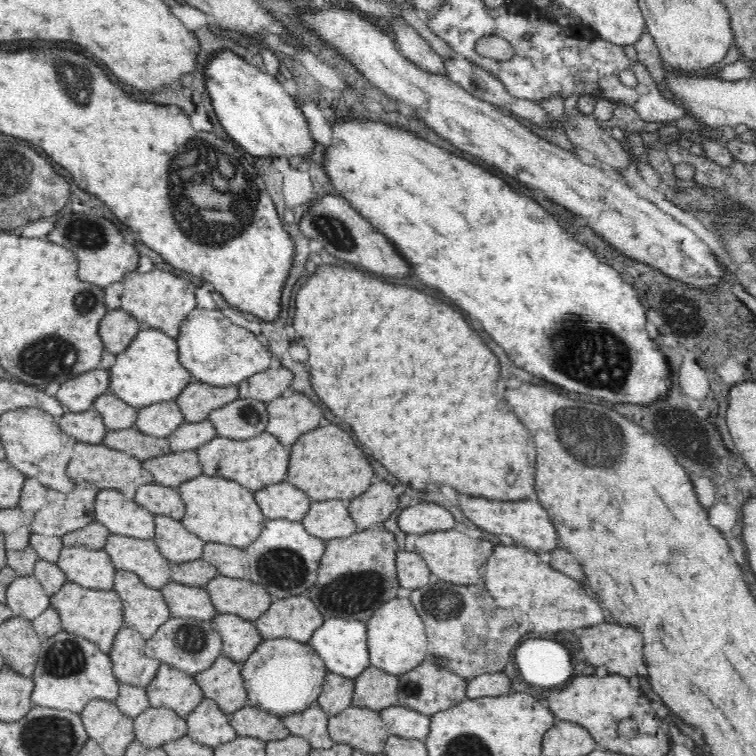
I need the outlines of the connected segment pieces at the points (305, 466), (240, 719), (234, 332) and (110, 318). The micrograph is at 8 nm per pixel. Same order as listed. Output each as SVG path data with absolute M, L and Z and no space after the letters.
M315 428L301 433L292 446L288 446L288 468L285 469L285 480L304 491L312 501L338 499L348 502L360 496L370 484L374 470L356 446L356 440L342 428Z
M250 704L231 713L229 722L240 737L252 737L268 742L282 740L291 735L280 717Z
M196 307L186 317L182 317L181 326L175 339L177 340L178 360L181 366L189 372L193 380L211 386L226 387L241 384L253 375L268 370L270 362L272 362L273 355L270 349L264 346L250 330L233 324L232 320L228 316L224 316L219 308L208 310Z
M110 309L100 322L99 334L105 350L112 355L124 352L140 331L141 323L122 309Z

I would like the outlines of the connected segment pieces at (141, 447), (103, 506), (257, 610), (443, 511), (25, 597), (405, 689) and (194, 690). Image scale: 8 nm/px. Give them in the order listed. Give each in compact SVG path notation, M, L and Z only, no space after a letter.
M135 426L114 431L108 430L101 442L107 448L128 453L141 462L150 461L154 457L165 456L166 453L171 452L167 437L145 435Z
M104 488L96 492L93 516L108 527L111 534L142 540L153 538L155 514L141 507L135 500L128 500L116 489Z
M218 574L204 586L217 614L236 615L254 621L274 599L250 578L234 579Z
M434 502L409 505L399 512L397 524L406 534L424 534L454 529L452 512Z
M18 575L6 589L6 605L18 617L33 621L50 606L50 597L34 575Z
M425 659L410 672L404 672L397 677L397 704L431 717L433 713L452 708L453 705L459 705L460 701L466 699L466 686L468 686L466 682L467 679L456 676L456 673L448 672L447 668L440 668L439 665Z
M164 663L158 666L156 676L145 686L145 696L150 706L170 708L182 718L204 699L193 675Z

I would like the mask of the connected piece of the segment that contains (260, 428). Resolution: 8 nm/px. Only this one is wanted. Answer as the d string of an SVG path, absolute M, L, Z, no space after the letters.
M236 399L208 414L216 436L232 440L246 440L265 431L268 409L265 402Z

